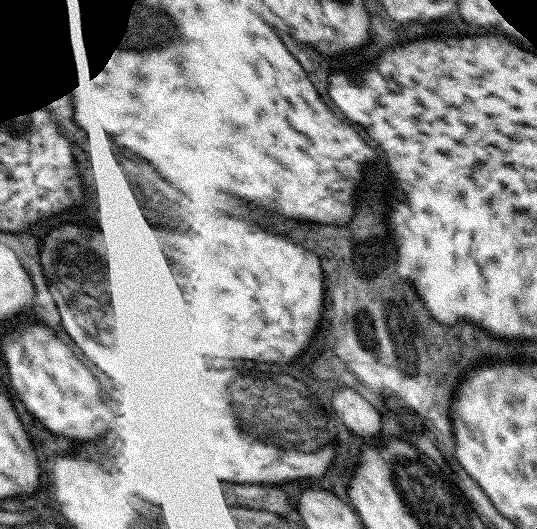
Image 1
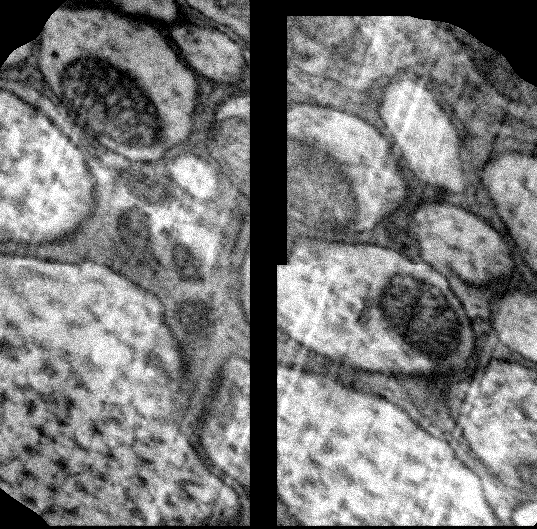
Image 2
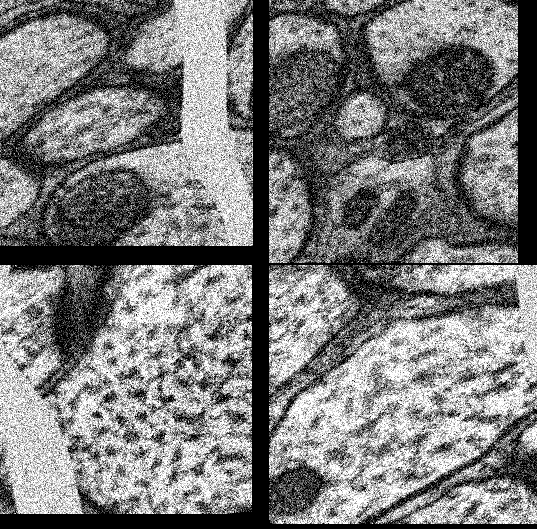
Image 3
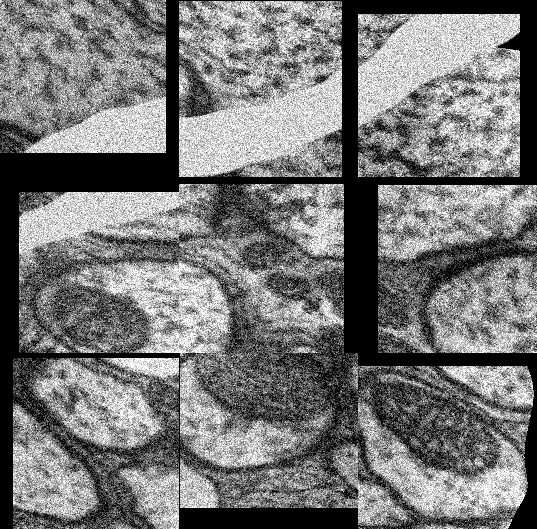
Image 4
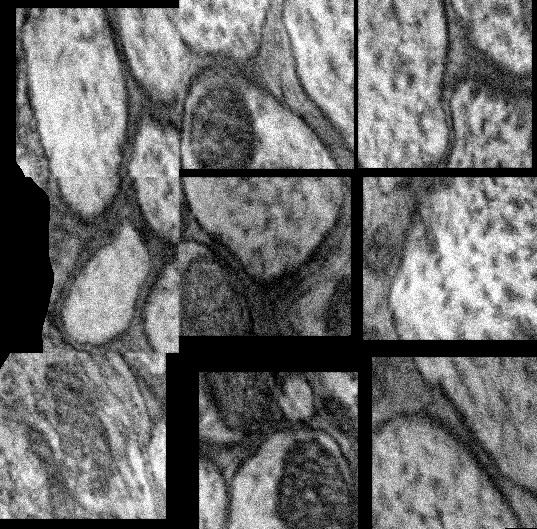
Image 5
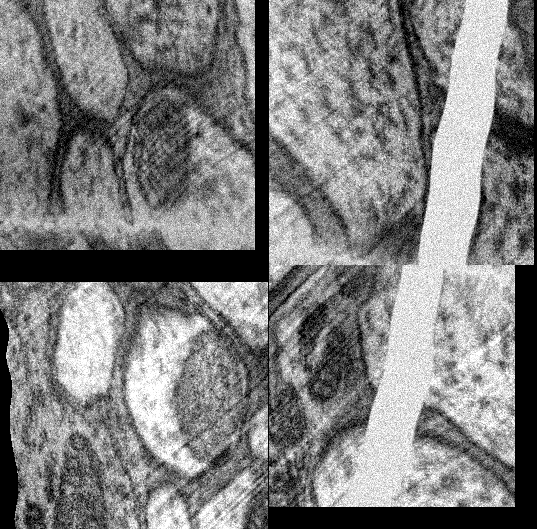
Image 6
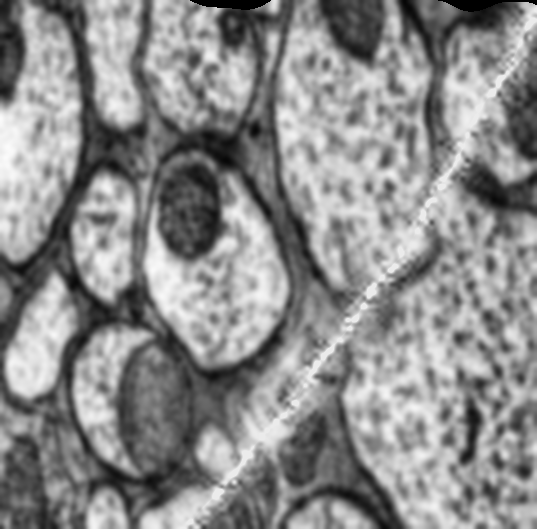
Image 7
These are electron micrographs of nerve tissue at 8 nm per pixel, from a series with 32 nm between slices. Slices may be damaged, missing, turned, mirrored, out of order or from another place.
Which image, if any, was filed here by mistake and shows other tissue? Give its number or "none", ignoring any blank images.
none

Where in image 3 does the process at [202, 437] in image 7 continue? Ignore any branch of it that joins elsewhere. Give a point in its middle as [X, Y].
[361, 115]

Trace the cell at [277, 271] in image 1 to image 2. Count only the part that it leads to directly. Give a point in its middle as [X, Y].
[364, 298]

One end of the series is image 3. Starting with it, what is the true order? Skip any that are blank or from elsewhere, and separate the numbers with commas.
3, 1, 6, 2, 5, 4, 7

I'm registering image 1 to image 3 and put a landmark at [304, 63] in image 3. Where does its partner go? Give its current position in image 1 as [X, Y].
[291, 439]

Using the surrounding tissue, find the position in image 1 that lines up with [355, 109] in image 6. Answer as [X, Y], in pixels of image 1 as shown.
[257, 110]

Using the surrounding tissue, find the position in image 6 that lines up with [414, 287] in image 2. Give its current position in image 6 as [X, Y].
[149, 177]

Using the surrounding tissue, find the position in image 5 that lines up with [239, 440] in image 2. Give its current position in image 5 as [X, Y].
[415, 135]

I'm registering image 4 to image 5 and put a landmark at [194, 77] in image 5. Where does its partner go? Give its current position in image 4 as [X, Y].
[38, 317]

